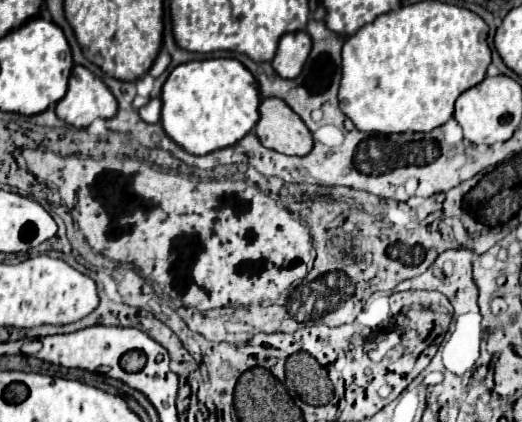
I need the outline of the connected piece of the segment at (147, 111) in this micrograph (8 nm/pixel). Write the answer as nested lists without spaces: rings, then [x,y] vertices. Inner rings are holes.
[[[154,97],[154,99],[150,99],[144,107],[138,109],[138,115],[140,115],[144,121],[148,121],[148,123],[158,123],[158,121],[160,121],[160,107],[162,107],[160,99]]]

